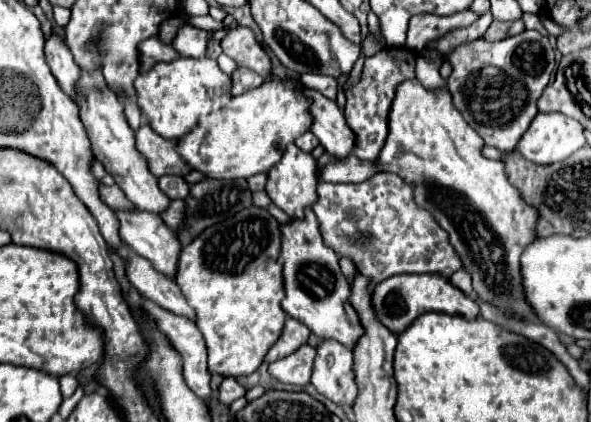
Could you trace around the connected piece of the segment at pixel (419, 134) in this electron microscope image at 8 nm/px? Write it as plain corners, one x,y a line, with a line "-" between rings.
408,80
398,86
392,110
390,110
390,134
386,146
378,162
364,162
358,160
354,154
348,158
336,160
320,168
320,182
364,182
378,172
396,172
406,182
414,184
414,200
424,210
430,210
438,224
450,234
450,244
460,254
464,270
472,276
474,292
486,300
498,304
502,310
512,312
514,316
526,318
532,314
532,308
524,300
522,294
522,278
520,278
520,254
522,250
534,240
534,226
536,226
536,210
528,206
520,192
508,182
502,162
486,160
480,150
484,142
462,118
462,114
454,108
452,96
448,90
428,92
422,88
418,80

